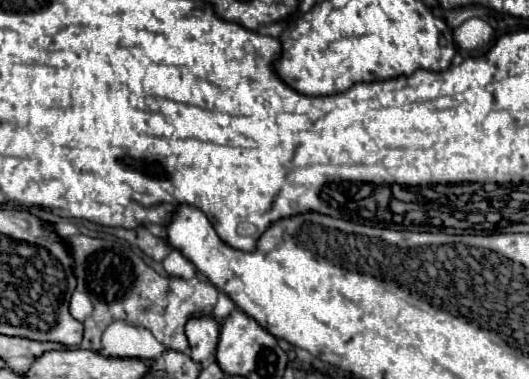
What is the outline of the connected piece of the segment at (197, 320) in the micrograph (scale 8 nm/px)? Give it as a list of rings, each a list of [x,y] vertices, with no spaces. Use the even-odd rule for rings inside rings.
[[[193,317],[187,323],[187,339],[191,345],[191,359],[197,363],[207,361],[219,341],[219,327],[213,317]]]

